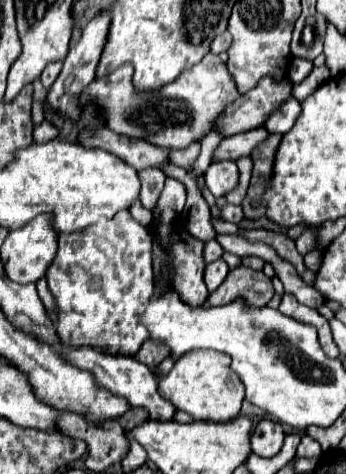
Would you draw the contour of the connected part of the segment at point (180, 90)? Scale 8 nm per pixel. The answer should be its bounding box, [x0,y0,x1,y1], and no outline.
[80,53,240,149]

